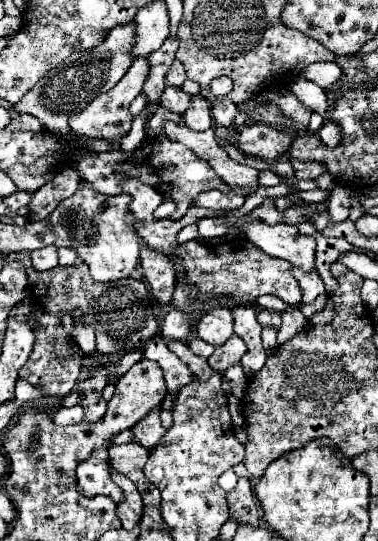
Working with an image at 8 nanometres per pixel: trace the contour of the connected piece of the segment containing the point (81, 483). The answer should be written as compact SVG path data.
M95 448L95 452L77 466L77 490L87 498L103 494L115 500L115 504L121 504L123 492L111 480L107 448Z

